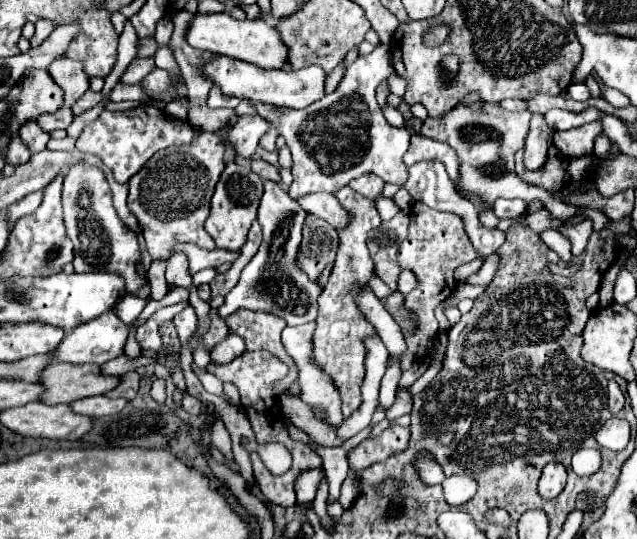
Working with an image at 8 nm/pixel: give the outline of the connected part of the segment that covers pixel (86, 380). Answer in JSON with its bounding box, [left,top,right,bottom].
[41,362,121,404]

